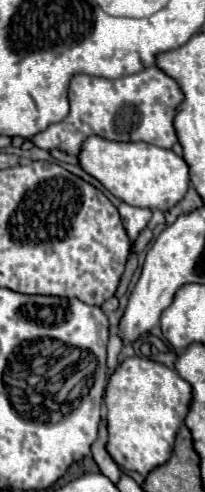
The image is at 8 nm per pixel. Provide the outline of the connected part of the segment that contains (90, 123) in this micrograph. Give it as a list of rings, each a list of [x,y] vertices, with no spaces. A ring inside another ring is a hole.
[[[150,66],[138,74],[122,76],[116,80],[78,74],[70,82],[68,116],[60,122],[50,124],[44,132],[36,134],[32,142],[38,148],[44,148],[44,150],[58,148],[74,156],[78,154],[80,144],[92,134],[102,136],[106,140],[146,142],[158,148],[172,148],[178,140],[172,120],[176,114],[176,106],[182,102],[182,98],[184,96],[178,84],[156,66]]]

